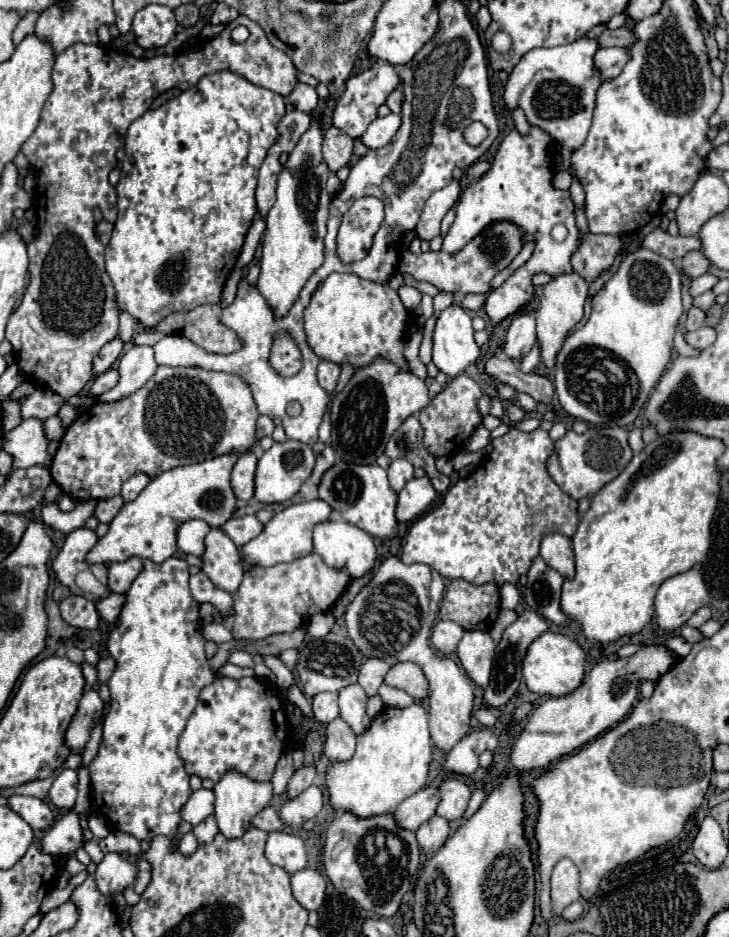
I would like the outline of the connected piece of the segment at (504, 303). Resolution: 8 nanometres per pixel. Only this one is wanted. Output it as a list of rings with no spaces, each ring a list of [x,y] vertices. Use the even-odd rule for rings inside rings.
[[[532,126],[530,132],[526,136],[518,134],[516,130],[512,130],[500,144],[492,168],[478,180],[472,182],[458,198],[456,204],[456,220],[448,232],[448,236],[444,238],[442,250],[448,254],[456,254],[460,252],[476,234],[480,234],[480,230],[484,230],[484,226],[488,226],[488,222],[498,222],[504,218],[512,218],[512,222],[520,222],[520,226],[524,226],[524,240],[536,240],[536,250],[532,254],[532,258],[512,274],[512,278],[508,278],[502,288],[496,288],[488,294],[486,298],[486,312],[490,316],[490,320],[494,324],[498,324],[500,320],[504,320],[506,316],[514,314],[520,306],[524,306],[526,302],[530,302],[534,298],[534,286],[532,286],[532,276],[538,272],[556,276],[562,272],[572,272],[572,266],[568,262],[568,258],[572,256],[572,250],[576,250],[576,242],[580,242],[578,238],[578,228],[576,228],[576,220],[574,220],[574,202],[570,198],[568,190],[556,190],[552,186],[552,176],[556,172],[554,158],[550,152],[552,146],[552,138],[548,138],[548,134],[544,134],[544,130]],[[556,224],[564,224],[568,228],[568,236],[564,242],[554,242],[550,236],[550,230]]]

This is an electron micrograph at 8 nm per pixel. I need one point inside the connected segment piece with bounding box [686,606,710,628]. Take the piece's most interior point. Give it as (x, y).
(703, 614)

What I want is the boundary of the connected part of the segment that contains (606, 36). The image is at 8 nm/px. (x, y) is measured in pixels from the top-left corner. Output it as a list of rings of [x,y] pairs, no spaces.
[[[622,26],[622,28],[618,28],[618,30],[604,30],[604,32],[596,38],[596,42],[598,42],[600,48],[604,48],[604,46],[630,46],[634,40],[636,40],[636,38],[634,38],[632,30],[626,28],[626,26]]]

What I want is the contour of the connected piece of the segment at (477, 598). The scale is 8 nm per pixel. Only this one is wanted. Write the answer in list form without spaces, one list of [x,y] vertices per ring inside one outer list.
[[[452,580],[440,606],[440,620],[452,620],[464,630],[490,630],[500,608],[500,592],[494,582],[476,586]]]

